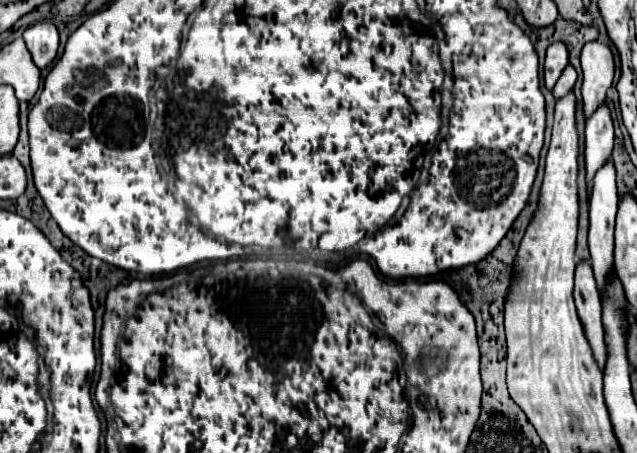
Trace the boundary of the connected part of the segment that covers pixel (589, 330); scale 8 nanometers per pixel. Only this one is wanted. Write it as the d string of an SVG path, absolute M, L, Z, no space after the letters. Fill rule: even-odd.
M579 262L575 270L575 306L577 306L577 316L583 324L583 332L587 334L587 342L591 344L593 358L599 366L599 370L605 368L607 362L607 344L605 344L605 330L601 322L601 296L595 286L593 270L591 264Z

